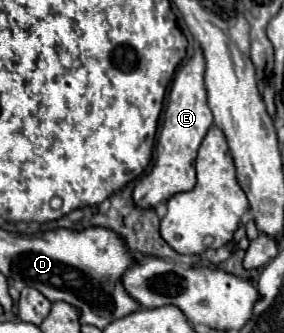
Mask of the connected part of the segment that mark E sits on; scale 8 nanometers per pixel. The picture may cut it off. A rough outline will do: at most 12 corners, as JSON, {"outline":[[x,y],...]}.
{"outline":[[198,47],[174,75],[156,163],[134,189],[156,207],[196,185],[212,111]]}

